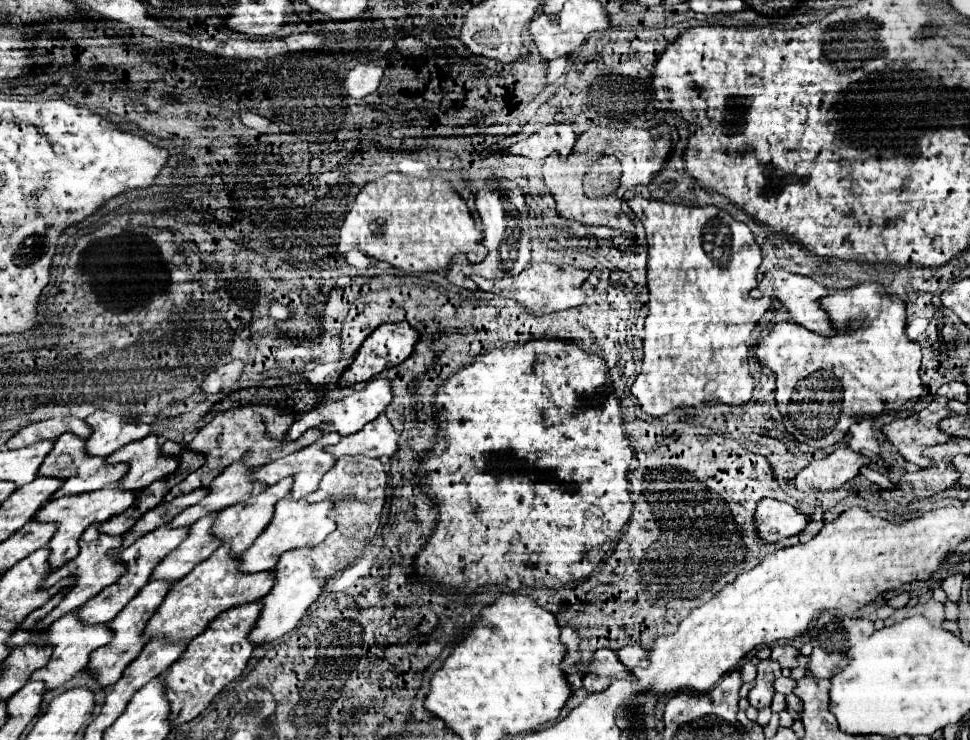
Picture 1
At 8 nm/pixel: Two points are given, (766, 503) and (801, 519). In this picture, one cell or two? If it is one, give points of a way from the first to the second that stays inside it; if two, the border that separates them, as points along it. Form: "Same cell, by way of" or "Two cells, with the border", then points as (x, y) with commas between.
Same cell, by way of (798, 519)

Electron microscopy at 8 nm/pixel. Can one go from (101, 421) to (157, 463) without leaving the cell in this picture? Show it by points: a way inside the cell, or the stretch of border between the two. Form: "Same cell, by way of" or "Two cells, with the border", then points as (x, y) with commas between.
Two cells, with the border (106, 457), (110, 456), (113, 452), (119, 451), (119, 448), (135, 443), (137, 440), (142, 440), (145, 436), (152, 433)

